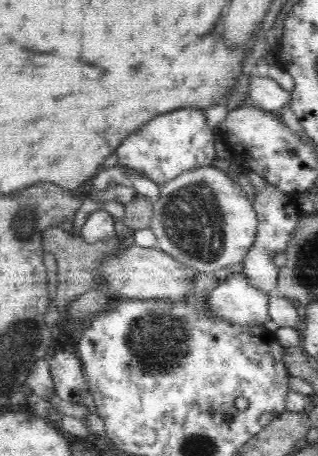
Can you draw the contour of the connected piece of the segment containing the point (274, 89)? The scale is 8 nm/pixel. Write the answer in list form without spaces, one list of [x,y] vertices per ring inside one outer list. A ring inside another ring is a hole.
[[[254,73],[249,80],[248,98],[266,112],[280,112],[291,101],[291,92],[280,87],[274,79]]]

